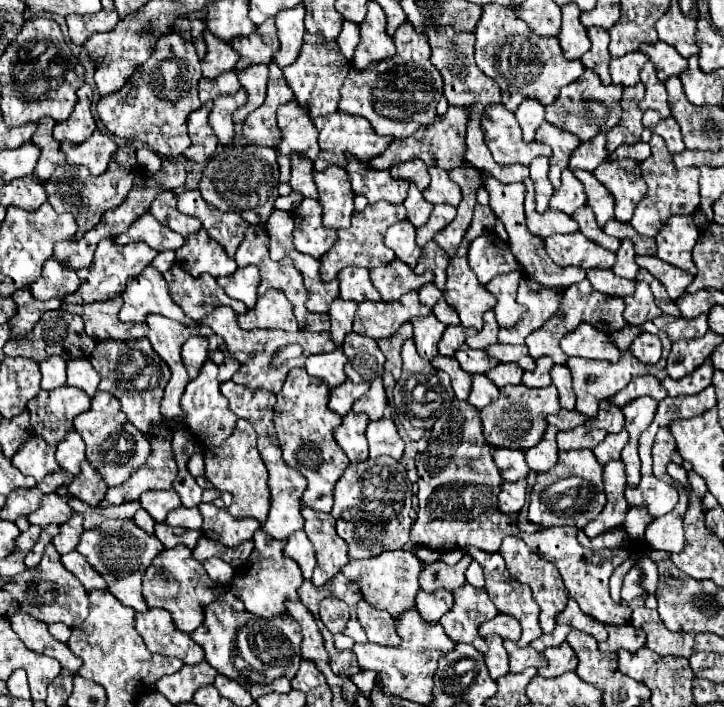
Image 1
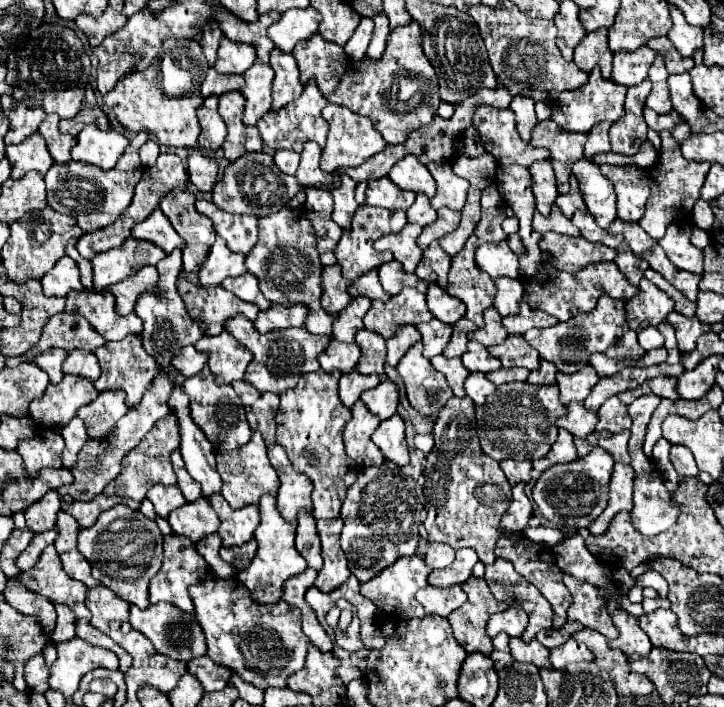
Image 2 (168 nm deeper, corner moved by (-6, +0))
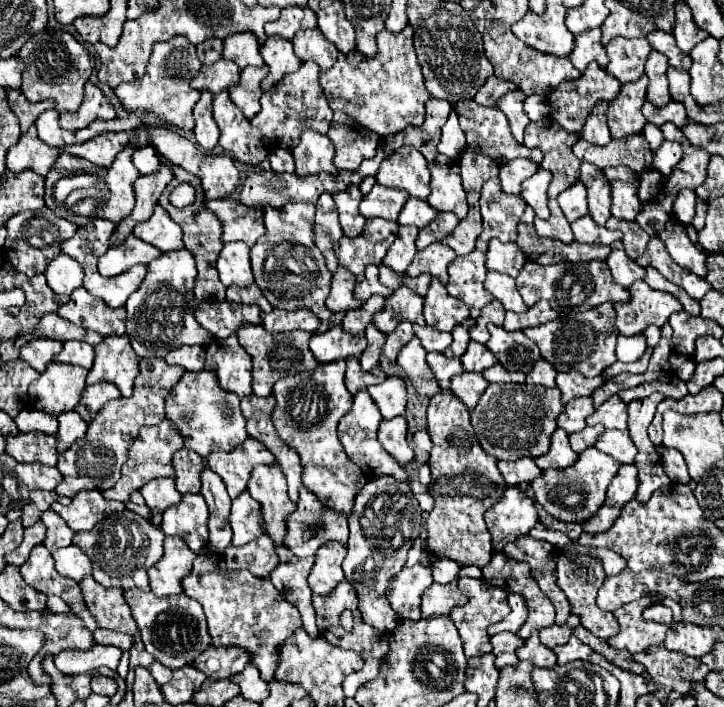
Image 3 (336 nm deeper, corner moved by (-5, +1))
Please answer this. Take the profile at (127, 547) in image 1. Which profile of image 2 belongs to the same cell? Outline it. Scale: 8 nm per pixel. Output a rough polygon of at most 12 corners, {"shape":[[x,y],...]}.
{"shape":[[125,505],[79,531],[93,577],[149,607],[163,565],[155,521]]}

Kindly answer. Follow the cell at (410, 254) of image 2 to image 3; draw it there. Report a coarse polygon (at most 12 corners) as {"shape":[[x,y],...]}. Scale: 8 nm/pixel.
{"shape":[[400,226],[384,264],[404,274],[416,254],[416,226]]}

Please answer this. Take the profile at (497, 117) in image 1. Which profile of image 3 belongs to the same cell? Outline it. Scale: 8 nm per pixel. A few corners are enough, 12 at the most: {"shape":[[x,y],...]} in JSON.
{"shape":[[474,100],[456,104],[468,148],[498,164],[540,150],[514,142],[502,110]]}

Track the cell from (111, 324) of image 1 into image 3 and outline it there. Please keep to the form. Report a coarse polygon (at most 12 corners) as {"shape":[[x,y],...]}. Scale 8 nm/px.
{"shape":[[84,288],[58,314],[102,336],[126,334],[126,308],[110,308]]}

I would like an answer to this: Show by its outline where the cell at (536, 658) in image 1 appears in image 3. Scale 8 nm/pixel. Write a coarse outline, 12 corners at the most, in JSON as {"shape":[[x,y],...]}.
{"shape":[[536,630],[518,648],[520,660],[540,668],[556,666],[556,654],[540,642]]}

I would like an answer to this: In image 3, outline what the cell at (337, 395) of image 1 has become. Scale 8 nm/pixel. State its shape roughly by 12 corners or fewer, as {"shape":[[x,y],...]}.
{"shape":[[358,358],[346,360],[346,388],[354,396],[360,388],[384,382],[384,372],[364,372]]}

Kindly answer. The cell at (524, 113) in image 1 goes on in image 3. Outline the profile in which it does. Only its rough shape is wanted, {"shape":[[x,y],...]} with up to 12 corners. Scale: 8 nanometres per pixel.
{"shape":[[520,90],[508,92],[496,106],[508,116],[512,134],[522,142],[530,122]]}

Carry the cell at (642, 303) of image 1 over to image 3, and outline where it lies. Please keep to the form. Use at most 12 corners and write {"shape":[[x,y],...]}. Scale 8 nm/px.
{"shape":[[644,280],[618,302],[616,326],[624,336],[662,326],[682,304]]}

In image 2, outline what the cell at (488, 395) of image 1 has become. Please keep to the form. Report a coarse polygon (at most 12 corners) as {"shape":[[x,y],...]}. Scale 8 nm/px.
{"shape":[[471,373],[465,393],[483,405],[495,385],[485,375]]}

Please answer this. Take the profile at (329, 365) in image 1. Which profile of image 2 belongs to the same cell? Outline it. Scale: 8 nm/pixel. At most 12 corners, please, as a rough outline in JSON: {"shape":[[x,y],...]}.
{"shape":[[333,337],[319,365],[329,373],[355,369],[361,349]]}

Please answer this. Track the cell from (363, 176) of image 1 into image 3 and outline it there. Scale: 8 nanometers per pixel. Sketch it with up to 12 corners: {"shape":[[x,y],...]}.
{"shape":[[374,184],[362,198],[364,218],[396,220],[406,190]]}

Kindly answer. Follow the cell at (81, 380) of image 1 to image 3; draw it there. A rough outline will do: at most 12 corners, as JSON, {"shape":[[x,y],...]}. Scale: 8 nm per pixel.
{"shape":[[64,342],[56,362],[90,370],[94,348],[86,342]]}

